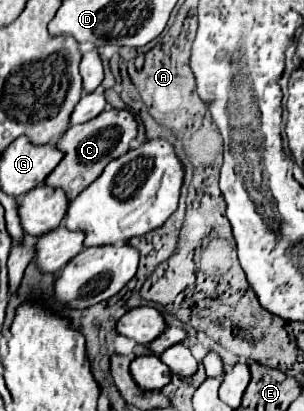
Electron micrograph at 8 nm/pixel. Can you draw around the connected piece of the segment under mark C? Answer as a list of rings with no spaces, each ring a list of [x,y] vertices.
[[[107,107],[103,113],[93,117],[83,125],[73,125],[59,139],[57,147],[65,153],[63,161],[55,167],[55,171],[45,179],[47,185],[59,187],[65,191],[69,199],[75,199],[83,189],[87,189],[105,169],[111,159],[121,157],[129,151],[129,143],[137,137],[137,121],[127,109]]]

